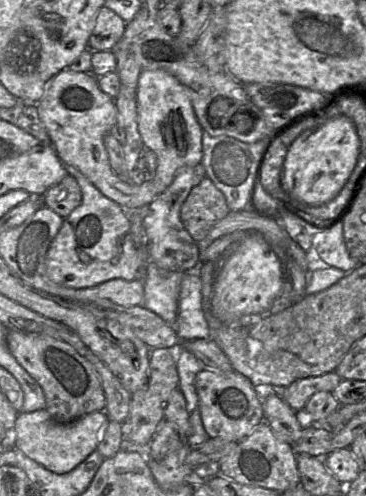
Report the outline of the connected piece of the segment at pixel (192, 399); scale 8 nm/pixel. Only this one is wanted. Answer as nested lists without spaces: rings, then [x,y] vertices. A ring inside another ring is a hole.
[[[183,348],[177,362],[179,387],[184,395],[187,411],[191,413],[198,407],[198,395],[195,388],[196,375],[205,369],[203,363],[190,351]]]

